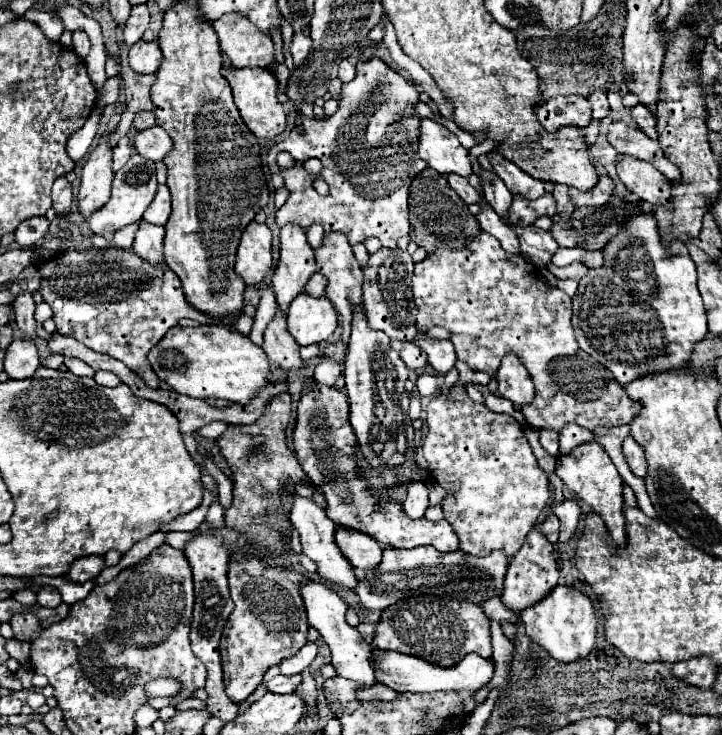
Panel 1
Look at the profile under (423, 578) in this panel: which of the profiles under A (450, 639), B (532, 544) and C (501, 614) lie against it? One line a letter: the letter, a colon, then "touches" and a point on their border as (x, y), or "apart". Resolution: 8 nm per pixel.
A: touches (435, 595)
B: touches (504, 576)
C: touches (489, 598)

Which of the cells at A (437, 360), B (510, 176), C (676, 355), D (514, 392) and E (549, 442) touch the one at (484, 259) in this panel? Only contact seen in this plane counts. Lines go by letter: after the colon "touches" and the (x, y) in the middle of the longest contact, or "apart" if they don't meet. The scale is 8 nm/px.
A: touches (454, 348)
B: apart
C: touches (589, 354)
D: touches (525, 367)
E: touches (550, 429)

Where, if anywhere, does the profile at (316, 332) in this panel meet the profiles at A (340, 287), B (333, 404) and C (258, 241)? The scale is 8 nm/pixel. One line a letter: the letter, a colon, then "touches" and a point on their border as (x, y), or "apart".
A: touches (332, 304)
B: apart
C: apart

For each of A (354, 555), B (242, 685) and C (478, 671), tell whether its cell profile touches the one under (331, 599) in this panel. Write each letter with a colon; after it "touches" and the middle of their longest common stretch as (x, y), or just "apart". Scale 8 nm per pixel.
A: apart
B: touches (303, 604)
C: touches (373, 667)

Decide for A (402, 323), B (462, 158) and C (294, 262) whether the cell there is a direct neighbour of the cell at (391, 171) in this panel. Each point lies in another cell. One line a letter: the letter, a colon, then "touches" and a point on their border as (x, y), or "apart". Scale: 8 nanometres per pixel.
A: touches (389, 247)
B: touches (418, 143)
C: touches (294, 224)

